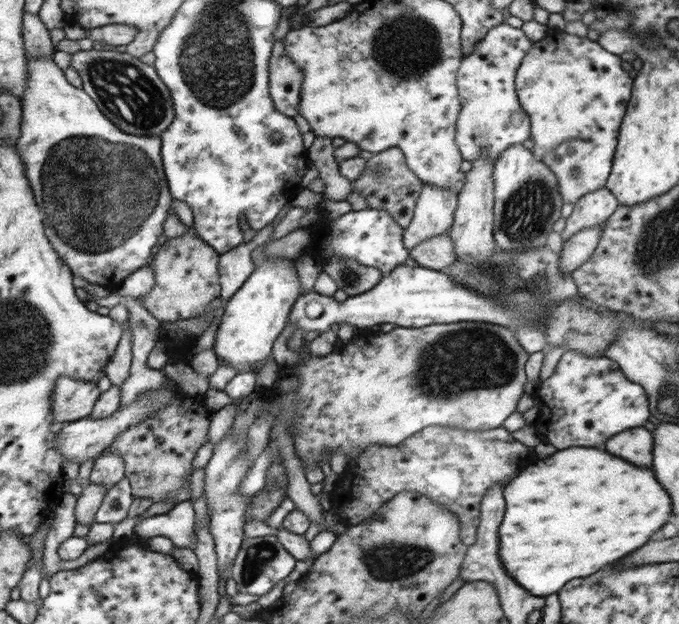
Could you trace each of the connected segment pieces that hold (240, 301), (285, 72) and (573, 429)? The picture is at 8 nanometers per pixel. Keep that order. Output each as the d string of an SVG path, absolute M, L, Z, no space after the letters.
M268 256L261 266L256 266L256 270L248 276L246 282L230 297L224 314L220 317L213 347L220 364L232 366L238 372L250 371L250 366L260 364L260 362L270 358L273 355L271 351L273 350L274 340L286 328L292 306L300 296L300 287L302 284L295 264L292 264L292 259Z
M284 39L276 41L269 58L269 94L277 112L290 118L298 116L302 78L284 50Z
M566 350L556 366L556 370L550 378L540 382L532 396L535 404L540 407L540 418L535 422L539 434L543 440L548 438L552 446L558 450L570 448L570 446L586 446L586 448L598 448L602 446L610 436L618 434L630 428L644 426L650 420L649 400L644 387L636 384L624 376L620 365L616 361L602 356L600 358L588 358L582 352Z

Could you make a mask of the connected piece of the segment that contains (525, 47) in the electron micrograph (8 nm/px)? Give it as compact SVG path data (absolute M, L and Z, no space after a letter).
M504 22L490 28L484 38L475 43L473 51L462 58L457 72L461 112L456 121L455 144L463 160L476 160L484 154L494 163L506 148L529 139L531 122L519 104L515 77L533 44L522 29Z

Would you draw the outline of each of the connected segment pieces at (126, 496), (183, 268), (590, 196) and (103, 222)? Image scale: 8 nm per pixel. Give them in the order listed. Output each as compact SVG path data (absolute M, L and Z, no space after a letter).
M124 476L118 484L113 486L110 492L106 493L102 505L94 516L94 522L100 524L102 522L104 524L106 522L112 522L112 524L122 522L128 516L128 509L133 499L130 481Z
M192 229L178 238L165 239L152 262L156 284L141 305L160 322L186 320L204 313L204 309L220 297L219 252L204 242Z
M606 187L584 194L574 204L572 214L566 218L566 226L560 233L562 240L566 241L580 230L594 228L607 221L618 206L618 200Z
M40 56L40 58L32 58L28 62L29 82L25 96L21 100L21 134L17 141L16 152L20 154L20 158L24 160L26 166L26 178L33 190L36 206L42 214L44 214L44 232L48 240L52 242L52 246L58 253L58 256L73 271L76 276L81 276L90 284L98 284L103 286L111 293L116 292L120 288L120 284L124 282L126 276L130 276L132 272L136 272L142 266L148 266L154 252L150 252L150 248L154 248L158 244L158 238L164 232L164 222L167 222L168 210L172 206L172 194L170 186L168 186L167 176L164 176L162 170L162 158L160 158L160 137L149 138L148 136L135 136L127 134L116 126L102 111L99 110L98 104L94 102L90 95L82 88L72 86L70 82L66 82L64 72L58 68L52 56Z

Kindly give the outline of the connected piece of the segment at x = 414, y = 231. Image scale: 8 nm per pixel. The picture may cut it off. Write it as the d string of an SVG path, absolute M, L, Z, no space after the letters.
M423 184L410 224L403 229L406 250L412 250L420 242L450 232L455 223L457 194L448 188Z

